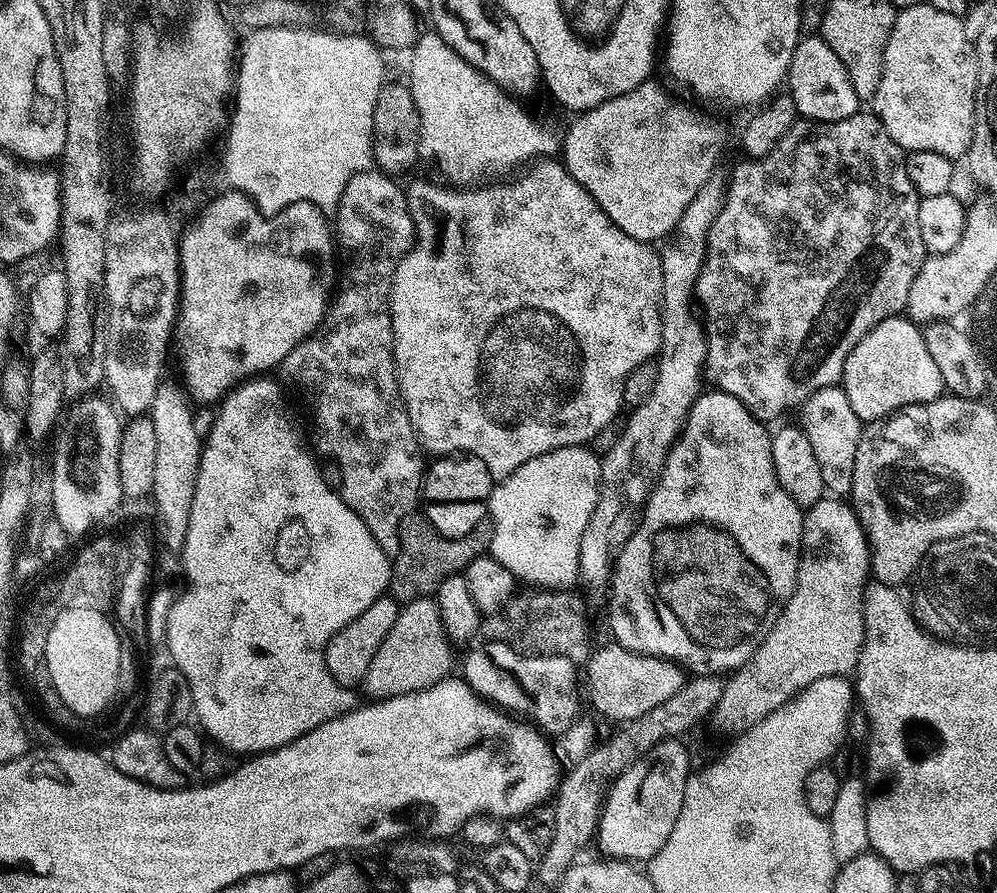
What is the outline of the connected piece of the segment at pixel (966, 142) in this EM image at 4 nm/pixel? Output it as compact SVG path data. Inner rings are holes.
M926 2L897 11L890 42L886 42L874 114L905 153L930 150L959 158L972 145L978 62L976 45L964 29L964 22L954 14L934 10Z

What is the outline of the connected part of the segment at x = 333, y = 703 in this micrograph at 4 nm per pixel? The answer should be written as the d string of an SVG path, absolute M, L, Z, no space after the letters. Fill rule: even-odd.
M248 378L237 384L230 392L227 393L219 401L218 407L215 409L212 426L207 432L206 439L203 441L200 449L200 464L196 467L196 481L194 482L194 496L190 502L190 516L188 525L186 526L186 536L184 538L184 555L182 557L182 576L188 579L188 585L184 588L184 593L173 599L169 610L169 621L166 622L166 649L172 655L171 663L182 674L186 674L186 682L190 682L192 687L192 711L195 719L200 719L199 727L203 729L209 737L213 736L215 743L221 748L227 748L233 754L241 754L240 752L248 752L244 754L259 754L261 752L273 752L276 748L286 746L290 742L294 742L298 738L302 738L302 734L306 734L310 730L314 730L318 726L322 726L326 722L330 722L334 718L338 718L342 714L351 712L357 707L356 692L353 689L342 686L330 674L330 670L326 670L326 658L324 657L324 647L330 642L330 638L338 630L342 630L342 626L346 626L346 622L350 622L354 618L358 618L358 614L362 614L362 610L366 610L366 606L370 606L370 602L374 602L382 595L389 591L390 581L392 579L392 566L390 557L384 553L382 546L378 546L378 542L370 534L370 530L366 530L366 526L362 522L362 518L358 518L358 514L354 514L354 510L350 510L350 506L344 497L340 495L335 487L332 488L324 481L324 476L320 473L320 468L316 465L316 460L312 457L312 452L308 449L308 444L304 441L304 436L300 433L300 428L294 421L288 420L288 404L284 401L284 392L272 380L264 380L268 378Z

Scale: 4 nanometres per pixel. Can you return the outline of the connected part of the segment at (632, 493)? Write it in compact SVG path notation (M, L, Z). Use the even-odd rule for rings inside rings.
M710 182L702 186L686 208L686 214L678 222L676 231L672 233L667 241L668 249L663 249L660 261L662 262L662 302L660 303L660 350L656 365L658 366L658 382L654 382L654 390L650 398L642 402L642 406L631 409L627 414L628 422L619 429L620 437L608 453L602 456L600 461L600 497L594 506L594 514L590 514L590 522L586 523L586 530L582 534L580 552L580 576L588 579L592 584L609 583L612 575L614 554L620 551L620 547L632 536L644 507L644 501L652 490L652 485L660 469L664 467L664 459L668 451L676 443L676 437L683 430L688 421L688 412L692 404L702 391L702 375L704 372L704 359L708 353L708 343L704 338L701 323L692 317L694 312L694 295L698 274L704 265L704 251L708 245L708 230L714 218L718 216L724 205L724 193L726 191L723 183Z

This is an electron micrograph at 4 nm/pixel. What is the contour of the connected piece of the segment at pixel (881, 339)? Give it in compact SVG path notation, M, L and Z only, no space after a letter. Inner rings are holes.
M903 315L878 322L878 326L850 350L844 363L842 387L861 422L885 419L901 408L925 404L946 392L942 374L934 358L930 358L930 350L926 350L923 331Z

